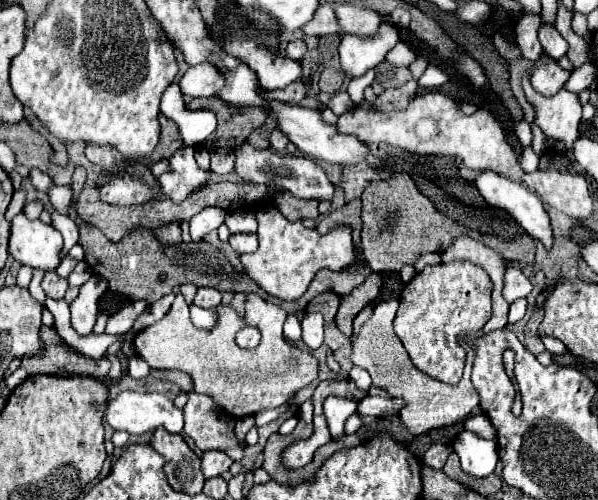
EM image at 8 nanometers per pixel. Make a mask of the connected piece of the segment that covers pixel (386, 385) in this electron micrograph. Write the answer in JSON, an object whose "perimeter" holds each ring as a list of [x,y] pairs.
{"perimeter":[[[388,300],[388,302],[376,304],[374,316],[360,328],[360,334],[352,342],[352,362],[356,366],[368,370],[374,386],[384,388],[388,392],[388,396],[396,396],[396,398],[404,400],[400,418],[406,424],[410,434],[418,436],[418,434],[434,430],[434,428],[444,428],[444,426],[462,422],[480,404],[480,396],[470,380],[474,360],[468,358],[464,378],[456,386],[442,384],[442,382],[422,374],[420,370],[416,370],[412,366],[408,352],[404,350],[404,346],[400,344],[400,340],[396,338],[396,334],[392,330],[392,320],[396,316],[396,310],[398,310],[398,300]]]}

